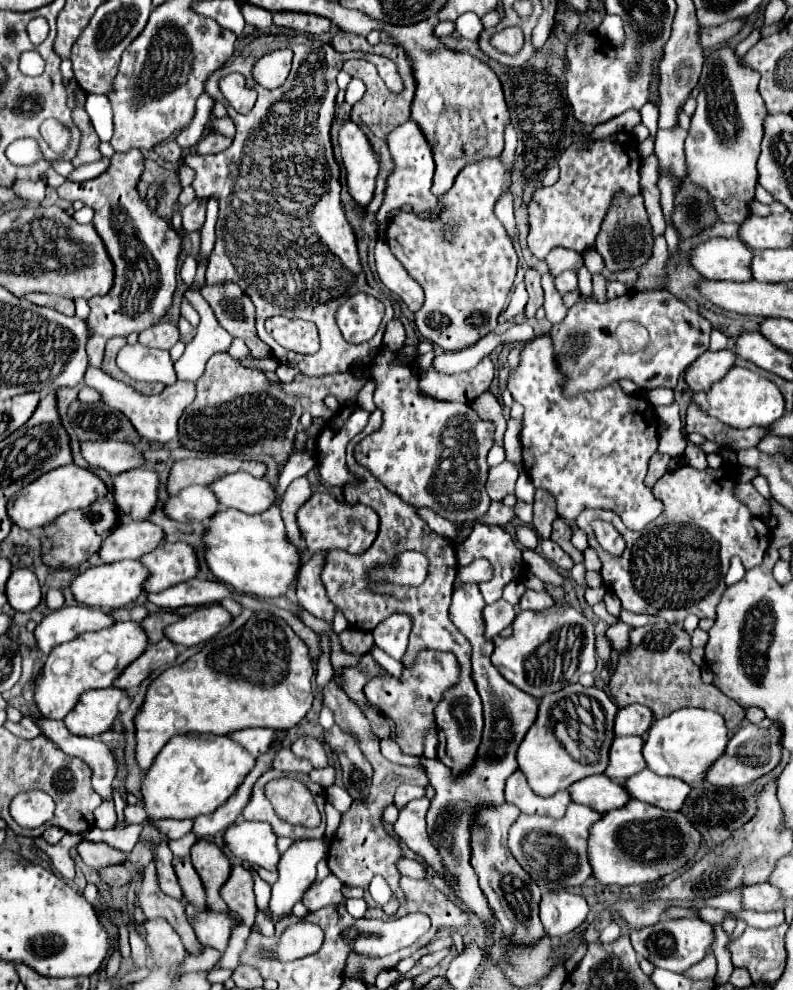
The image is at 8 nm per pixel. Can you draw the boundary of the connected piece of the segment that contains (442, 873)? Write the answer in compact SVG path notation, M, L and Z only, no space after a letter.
M423 796L423 798L417 798L411 800L405 808L403 808L403 814L397 818L397 822L393 824L393 830L395 834L411 848L415 850L415 854L419 854L427 866L431 866L439 878L451 888L455 890L457 888L457 880L447 872L447 868L443 870L441 868L441 860L439 860L439 852L435 852L435 846L431 844L429 836L427 836L427 822L425 822L425 816L427 816L427 808L429 808L429 798Z

